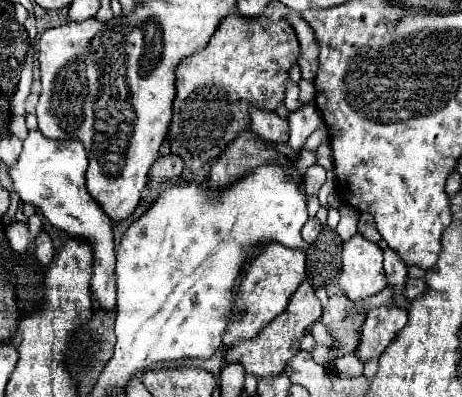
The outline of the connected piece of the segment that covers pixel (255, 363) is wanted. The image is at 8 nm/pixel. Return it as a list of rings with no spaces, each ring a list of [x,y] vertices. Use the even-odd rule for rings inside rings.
[[[303,280],[295,296],[291,296],[285,312],[281,312],[275,320],[271,320],[271,324],[267,324],[267,328],[263,328],[263,332],[259,332],[255,340],[239,340],[239,344],[233,344],[225,354],[225,362],[241,362],[245,366],[245,372],[255,374],[257,378],[271,378],[281,374],[289,358],[299,350],[303,334],[309,330],[313,322],[321,318],[321,312],[323,308],[319,298],[315,296],[315,288],[311,286],[309,280]]]

